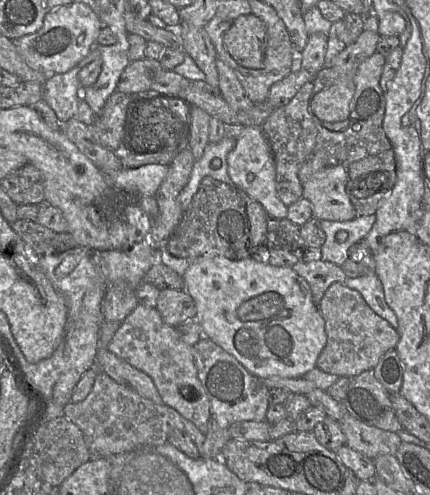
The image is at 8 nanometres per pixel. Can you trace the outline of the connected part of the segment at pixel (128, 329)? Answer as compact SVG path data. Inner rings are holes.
M138 304L125 318L108 345L109 351L148 375L163 403L175 409L205 435L210 419L210 401L199 380L192 347L180 340L175 327L164 323L156 307L144 304Z

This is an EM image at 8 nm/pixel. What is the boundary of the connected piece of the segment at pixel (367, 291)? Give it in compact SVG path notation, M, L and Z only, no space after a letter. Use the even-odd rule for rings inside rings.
M376 274L361 275L357 278L347 278L344 284L358 291L367 305L397 330L397 317L385 301L382 282Z

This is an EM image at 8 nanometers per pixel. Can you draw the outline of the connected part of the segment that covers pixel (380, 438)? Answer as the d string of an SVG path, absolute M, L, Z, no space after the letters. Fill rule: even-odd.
M350 414L345 415L339 423L346 438L346 445L372 460L385 454L395 456L402 443L396 432L367 425Z

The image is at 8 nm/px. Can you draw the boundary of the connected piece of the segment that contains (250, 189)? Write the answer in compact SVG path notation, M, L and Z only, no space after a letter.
M247 126L227 155L227 172L233 185L259 202L269 216L278 220L287 218L288 207L276 192L276 167L274 156L261 127Z

